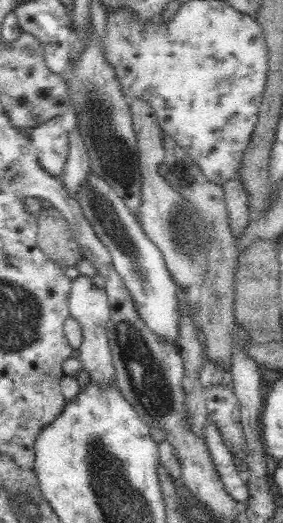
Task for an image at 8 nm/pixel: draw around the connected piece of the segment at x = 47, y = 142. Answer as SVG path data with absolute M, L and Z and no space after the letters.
M56 116L43 124L32 128L29 138L32 140L32 145L37 153L40 165L52 176L61 178L63 176L63 169L67 162L67 155L69 152L69 137L65 123L67 116Z

